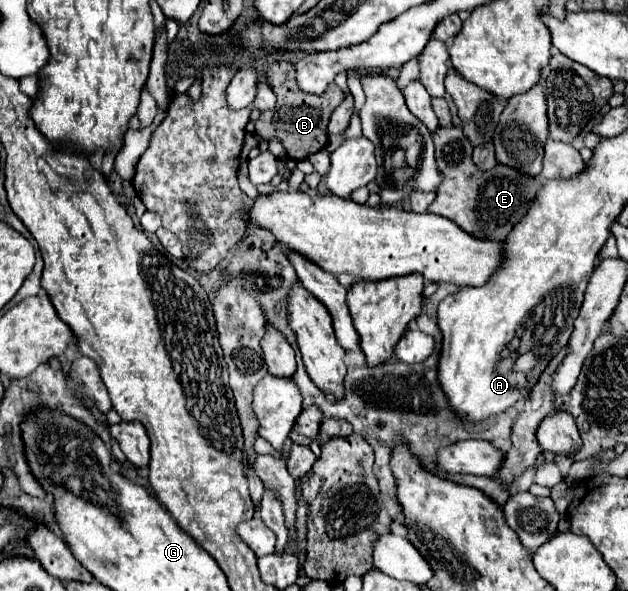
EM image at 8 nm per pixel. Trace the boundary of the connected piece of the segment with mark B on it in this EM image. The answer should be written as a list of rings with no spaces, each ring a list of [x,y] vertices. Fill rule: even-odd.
[[[280,59],[268,67],[266,79],[268,79],[268,85],[272,87],[272,91],[276,93],[278,101],[276,101],[274,109],[262,111],[260,119],[256,121],[256,131],[266,141],[270,141],[270,139],[282,141],[286,155],[290,155],[290,159],[294,159],[294,161],[300,161],[326,147],[326,143],[328,143],[326,125],[328,125],[332,111],[344,101],[344,93],[334,83],[330,83],[322,95],[304,93],[304,91],[300,91],[294,75],[296,75],[296,67],[290,61]]]

